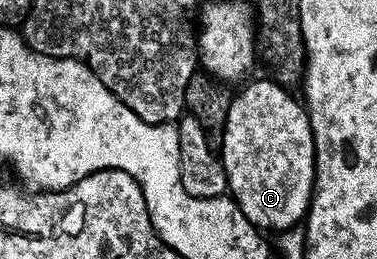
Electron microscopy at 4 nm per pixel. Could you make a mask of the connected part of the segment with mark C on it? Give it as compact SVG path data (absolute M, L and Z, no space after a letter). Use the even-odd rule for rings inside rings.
M273 80L249 82L230 99L220 157L222 167L226 169L229 197L258 230L277 232L299 225L310 208L310 200L314 197L314 133L305 105L299 99L297 102L287 87L279 86Z

